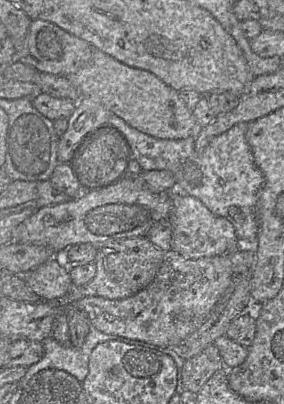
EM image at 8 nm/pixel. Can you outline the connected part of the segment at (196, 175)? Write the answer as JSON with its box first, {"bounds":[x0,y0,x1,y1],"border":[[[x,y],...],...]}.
{"bounds":[108,114,264,247],"border":[[[111,114],[108,122],[123,134],[129,144],[132,158],[140,164],[142,171],[167,170],[172,172],[178,190],[199,199],[213,214],[224,217],[233,224],[239,240],[239,247],[254,245],[258,234],[256,204],[264,184],[264,176],[257,167],[251,148],[246,140],[248,123],[237,123],[226,132],[214,137],[201,152],[196,152],[194,137],[175,140],[155,138],[131,127],[114,114]]]}

